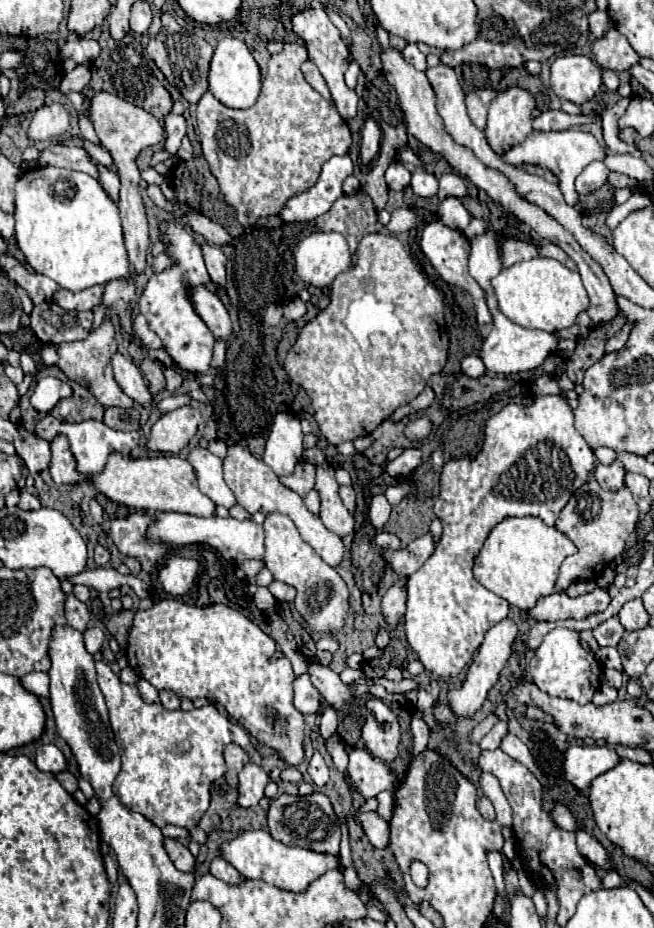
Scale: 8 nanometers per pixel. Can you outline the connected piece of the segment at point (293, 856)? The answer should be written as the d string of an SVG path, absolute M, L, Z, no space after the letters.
M250 830L244 834L238 834L232 842L222 846L222 856L248 880L264 880L266 884L272 884L280 890L288 892L304 892L312 880L320 878L324 872L340 868L340 856L312 852L298 846L286 846L280 844L270 836L266 830Z

